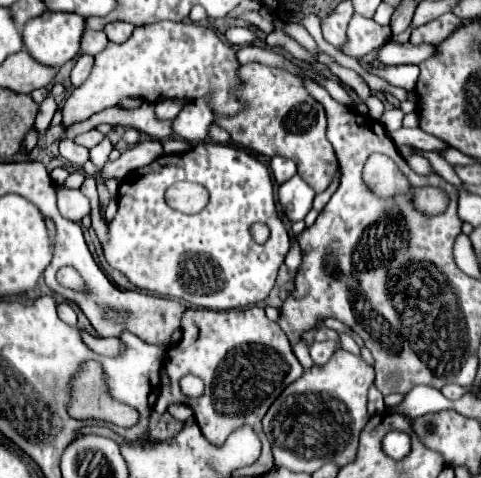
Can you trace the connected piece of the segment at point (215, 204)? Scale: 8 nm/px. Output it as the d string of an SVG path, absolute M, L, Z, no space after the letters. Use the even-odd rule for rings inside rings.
M204 141L204 143L198 143L194 149L186 151L186 153L178 153L178 155L162 155L158 157L154 163L150 163L148 167L142 167L142 169L136 169L134 173L128 173L124 177L124 181L120 183L120 189L118 189L118 213L116 217L108 223L108 241L102 245L104 249L104 257L108 261L110 267L118 269L120 273L124 273L132 285L144 289L144 291L152 291L152 293L158 293L158 295L166 295L166 297L178 297L178 299L184 299L192 305L200 305L204 309L234 309L234 307L246 307L246 305L256 305L260 301L264 301L268 297L268 293L272 291L274 287L274 281L276 281L276 275L278 275L278 269L280 265L284 263L284 257L290 249L290 239L288 239L288 231L282 223L282 219L278 217L276 213L276 203L274 203L274 189L272 189L272 177L270 177L270 171L266 169L266 165L262 165L256 157L248 155L244 149L238 149L238 147L232 147L232 145L222 145L222 143L214 143L214 141ZM176 181L192 181L192 183L200 183L208 189L210 193L210 203L196 215L184 215L180 211L174 211L172 207L166 205L164 201L164 193L166 189L176 183ZM256 221L262 221L270 227L270 239L264 243L264 245L258 245L252 241L250 237L250 223L256 223Z

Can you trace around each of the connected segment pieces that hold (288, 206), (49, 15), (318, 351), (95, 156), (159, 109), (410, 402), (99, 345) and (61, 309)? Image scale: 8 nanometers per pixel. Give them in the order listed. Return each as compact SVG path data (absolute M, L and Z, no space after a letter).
M294 175L278 189L278 201L288 221L304 219L306 213L312 209L312 199L314 199L314 191L298 175Z
M46 11L42 17L34 17L34 21L28 21L22 29L22 41L30 57L38 59L38 63L46 67L62 67L66 61L74 59L80 53L80 37L84 33L84 17L76 13L54 13Z
M324 341L324 343L312 343L310 345L310 357L314 361L314 365L324 365L330 355L336 351L336 343L334 341Z
M104 137L104 141L100 141L96 147L90 149L90 159L92 159L92 163L98 165L98 167L104 167L104 163L108 161L110 151L112 151L112 143L110 143L108 137Z
M166 100L155 104L155 113L160 120L169 120L176 117L186 105L187 101Z
M414 387L406 399L396 407L398 413L404 413L408 417L420 417L426 413L442 411L444 409L444 395L434 387Z
M82 333L84 337L84 343L88 343L96 353L100 355L122 355L122 341L120 339L102 339L102 337L92 337L88 333Z
M69 303L59 304L57 306L57 313L65 323L69 325L75 325L77 323L77 314Z

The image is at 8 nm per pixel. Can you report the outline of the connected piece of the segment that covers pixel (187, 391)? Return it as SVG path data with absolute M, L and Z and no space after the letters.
M189 374L180 381L180 388L184 395L198 398L204 391L204 384L198 377Z

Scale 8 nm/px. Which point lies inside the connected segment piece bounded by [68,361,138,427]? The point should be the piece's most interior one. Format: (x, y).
(90, 399)

